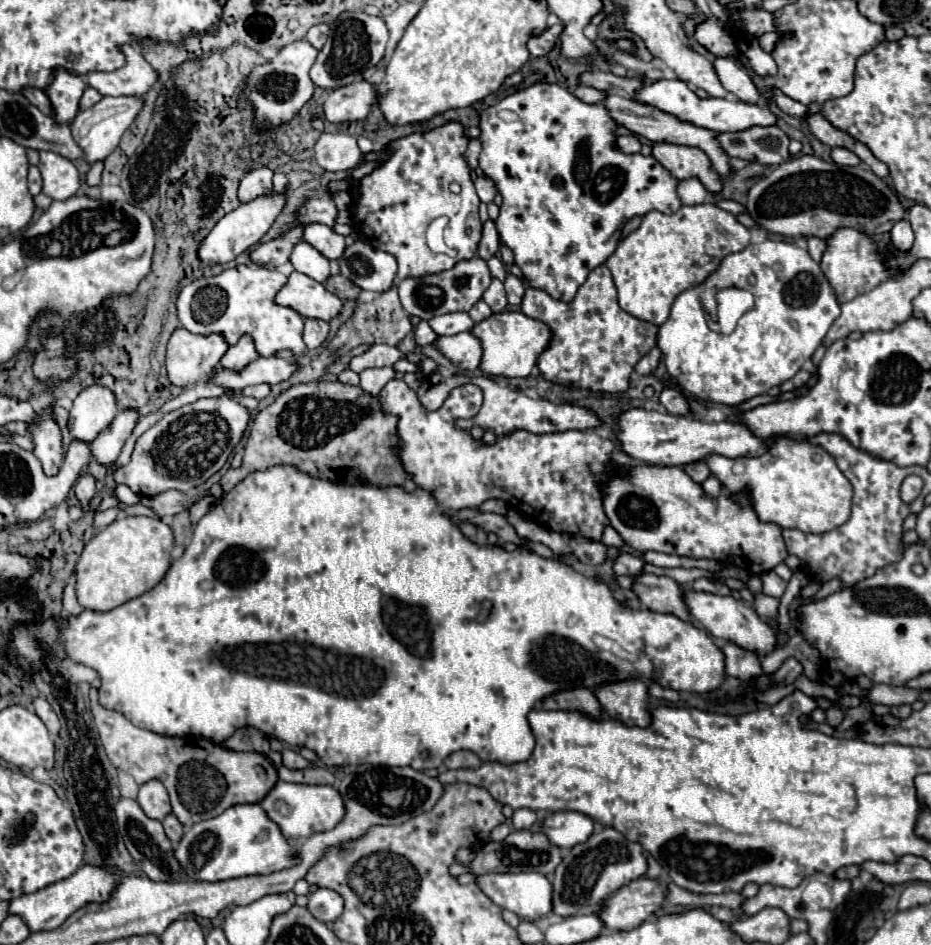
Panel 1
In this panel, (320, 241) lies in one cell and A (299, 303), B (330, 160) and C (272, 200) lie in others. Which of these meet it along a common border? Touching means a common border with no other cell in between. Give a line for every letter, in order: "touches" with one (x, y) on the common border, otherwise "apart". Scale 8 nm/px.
A: apart
B: apart
C: apart

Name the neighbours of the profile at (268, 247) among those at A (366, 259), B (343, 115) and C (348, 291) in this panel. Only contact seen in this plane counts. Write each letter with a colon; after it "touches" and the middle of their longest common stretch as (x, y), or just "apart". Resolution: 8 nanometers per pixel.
A: apart
B: apart
C: apart

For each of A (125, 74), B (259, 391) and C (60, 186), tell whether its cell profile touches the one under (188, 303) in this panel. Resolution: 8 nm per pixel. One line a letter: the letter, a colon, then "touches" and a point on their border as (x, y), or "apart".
A: apart
B: apart
C: apart

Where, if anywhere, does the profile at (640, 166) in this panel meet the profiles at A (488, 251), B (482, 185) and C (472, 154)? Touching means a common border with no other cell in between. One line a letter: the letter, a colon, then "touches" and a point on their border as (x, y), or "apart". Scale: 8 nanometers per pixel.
A: touches (498, 232)
B: touches (492, 182)
C: touches (480, 151)

